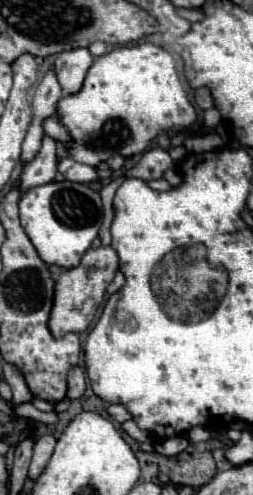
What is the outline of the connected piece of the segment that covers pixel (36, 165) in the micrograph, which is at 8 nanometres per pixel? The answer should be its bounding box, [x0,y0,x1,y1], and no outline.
[19,136,57,192]

